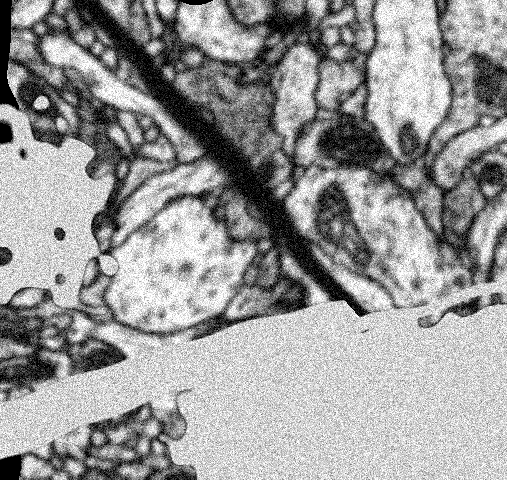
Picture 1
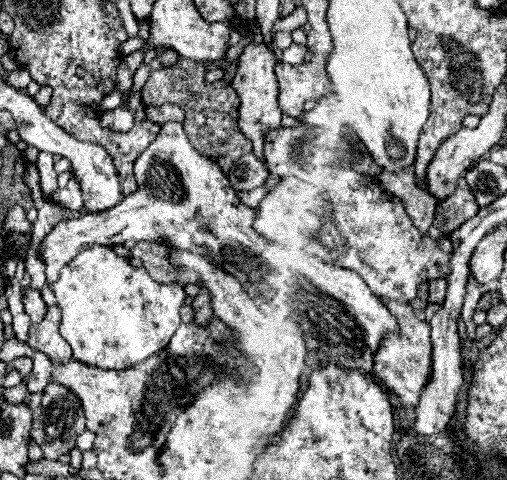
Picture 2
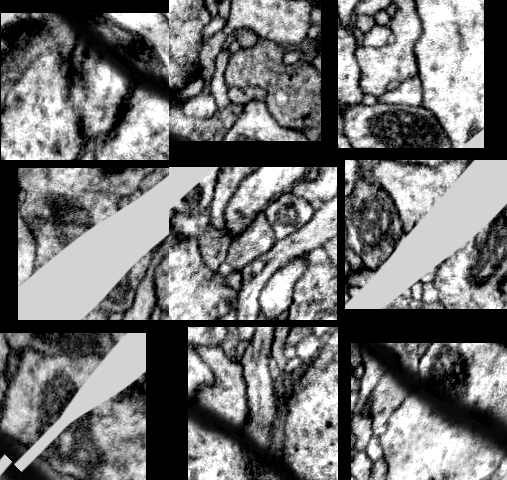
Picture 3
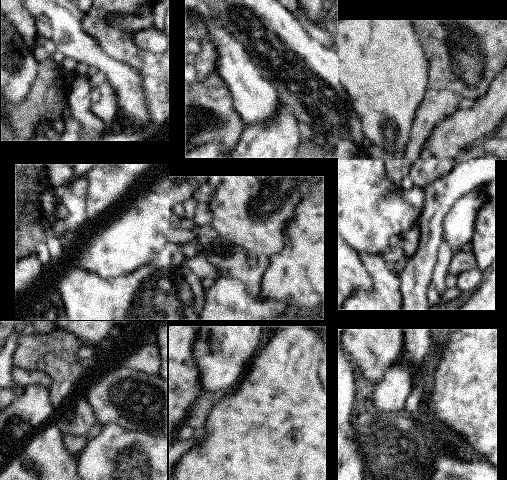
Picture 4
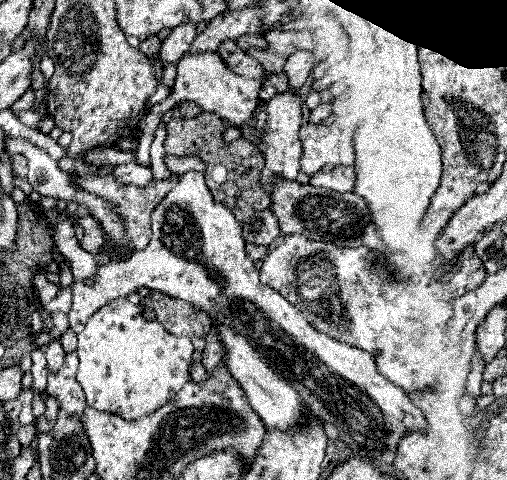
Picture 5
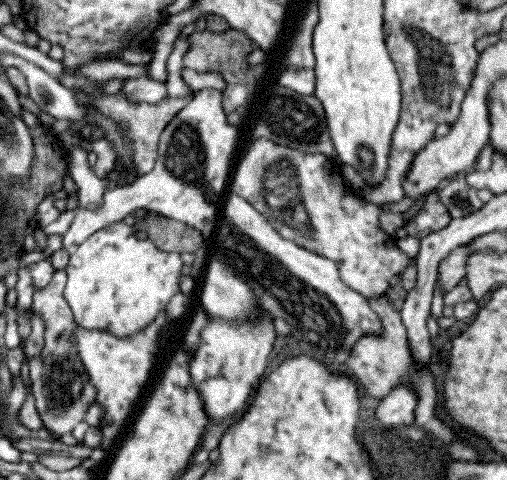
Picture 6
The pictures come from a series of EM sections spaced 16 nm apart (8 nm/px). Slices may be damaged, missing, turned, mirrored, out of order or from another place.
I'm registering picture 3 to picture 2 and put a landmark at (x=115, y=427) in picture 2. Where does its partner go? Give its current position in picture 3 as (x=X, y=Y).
(x=458, y=260)

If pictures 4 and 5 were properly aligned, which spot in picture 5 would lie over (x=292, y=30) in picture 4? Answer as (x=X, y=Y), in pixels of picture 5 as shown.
(x=296, y=322)

